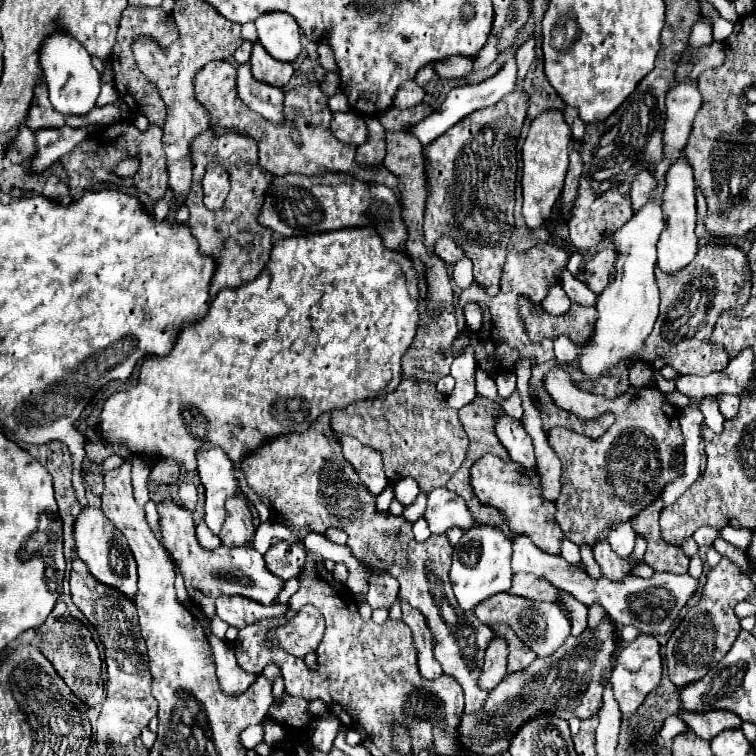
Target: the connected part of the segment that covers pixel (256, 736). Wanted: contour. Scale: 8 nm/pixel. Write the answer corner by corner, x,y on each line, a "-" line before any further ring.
249,725
243,733
241,733
241,743
247,749
255,749
259,743
263,743
263,727
261,725

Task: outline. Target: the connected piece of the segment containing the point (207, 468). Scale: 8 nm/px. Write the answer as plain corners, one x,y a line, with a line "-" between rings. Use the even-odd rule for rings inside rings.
221,447
199,449
199,477
205,487
205,523
207,527
219,535
221,525
225,521
225,499
229,495
243,495
235,471
235,463
221,451

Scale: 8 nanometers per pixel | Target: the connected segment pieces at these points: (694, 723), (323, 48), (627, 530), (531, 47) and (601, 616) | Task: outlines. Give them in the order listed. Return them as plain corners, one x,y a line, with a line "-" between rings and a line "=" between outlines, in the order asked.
681,711
679,717
689,725
689,729
693,729
695,735
699,735
705,741
711,741
725,729
741,727
741,719
729,711
709,711
709,713
=
321,43
319,49
317,49
317,53
319,53
319,61
321,61
321,65
323,65
327,71
335,71
335,69
337,69
335,59
333,59
333,53
331,53
331,49
329,49
327,43
=
629,521
625,523
613,523
609,535
607,535
609,545
619,557
629,557
635,549
635,531
=
529,35
529,39
517,47
517,65
519,65
519,81
527,75
531,63
535,59
535,35
=
591,605
589,607
589,629
597,629
605,621
607,613
601,609
601,605

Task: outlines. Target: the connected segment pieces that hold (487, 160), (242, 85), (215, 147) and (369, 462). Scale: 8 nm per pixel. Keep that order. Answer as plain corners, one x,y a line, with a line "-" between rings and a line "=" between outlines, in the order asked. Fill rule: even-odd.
513,91
493,107
473,111
445,135
425,147
429,179
425,207
425,247
429,255
441,235
453,237
473,259
475,281
491,295
499,291
499,277
507,255
509,237
515,229
515,181
517,181
517,135
525,123
529,95
=
249,63
239,65
237,91
239,91
239,97
243,99
243,103
249,109
253,109
255,113
259,113
261,117
269,119
275,125
287,123
285,105
283,105
285,103
283,89
269,87
265,83
259,83
257,79
253,79
253,75
249,71
=
207,129
197,139
193,139
189,147
193,163
193,185
185,199
185,205
189,207
191,213
189,227
197,237
201,251
213,255
217,261
217,273
211,283
211,297
215,297
221,289
241,287
253,281
269,263
273,247
273,231
261,225
257,217
265,201
265,191
273,181
273,175
269,175
269,171
261,169
261,165
257,163
257,141
237,131
225,131
223,135
217,137
213,135
211,129
-
209,163
219,163
229,173
231,181
231,191
225,199
225,205
219,211
209,211
203,203
201,179
205,177
=
337,435
339,443
343,447
343,457
355,467
355,471
359,473
361,481
375,493
379,495
385,485
389,483
385,479
383,473
383,463
381,463
381,453
373,451
369,447
365,447
363,443
359,443
355,437
349,435

